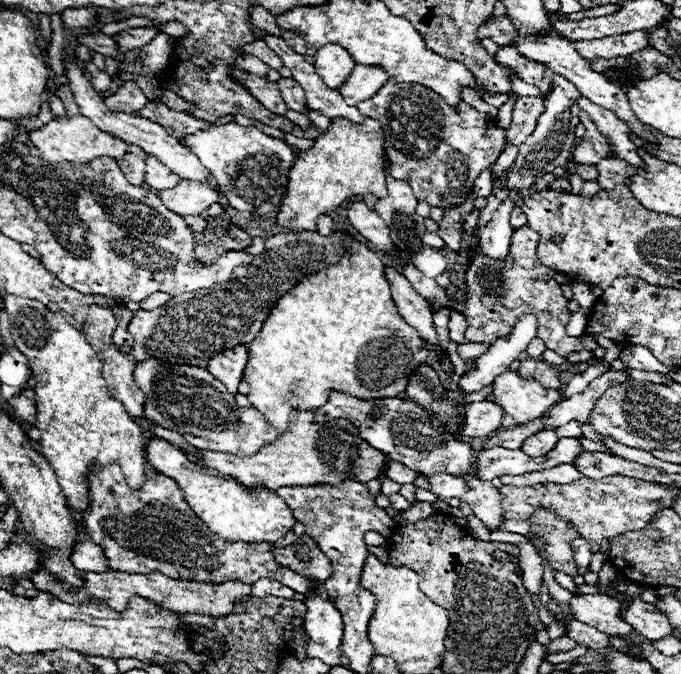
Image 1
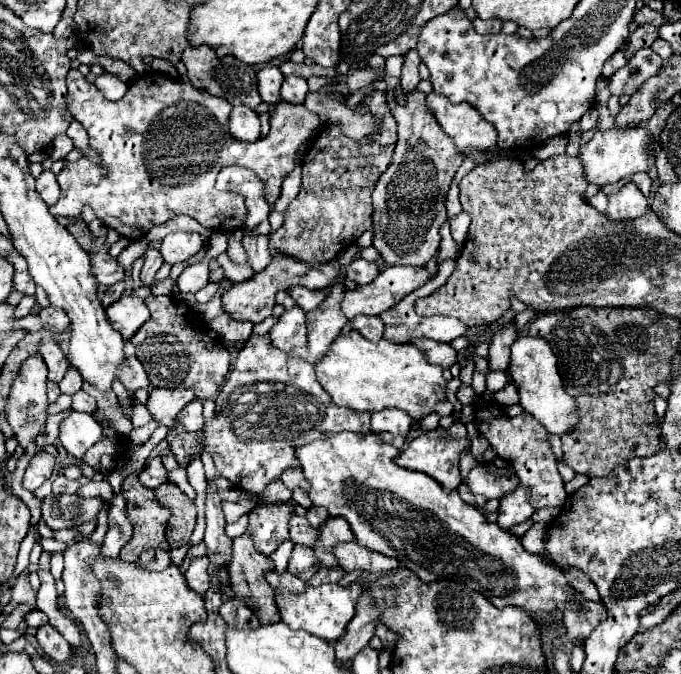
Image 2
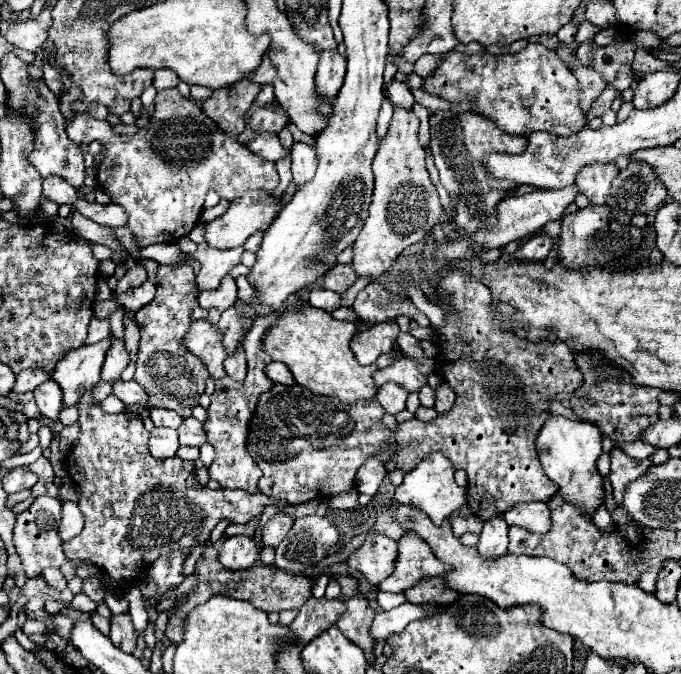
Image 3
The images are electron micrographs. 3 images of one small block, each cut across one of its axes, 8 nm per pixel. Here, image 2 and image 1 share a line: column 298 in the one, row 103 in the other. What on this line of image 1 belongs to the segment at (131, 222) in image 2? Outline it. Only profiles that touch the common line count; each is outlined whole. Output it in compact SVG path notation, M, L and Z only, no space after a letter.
M124 81L118 92L110 98L104 98L106 106L112 108L112 112L138 112L148 104L148 98L142 94L142 90L133 81Z

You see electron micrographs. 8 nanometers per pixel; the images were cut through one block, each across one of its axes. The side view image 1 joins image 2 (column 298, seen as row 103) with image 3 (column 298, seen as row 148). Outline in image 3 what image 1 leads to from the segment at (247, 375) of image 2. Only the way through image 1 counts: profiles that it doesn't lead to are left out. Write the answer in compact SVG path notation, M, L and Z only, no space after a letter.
M276 384L270 392L260 396L254 420L250 422L250 456L256 458L256 464L264 472L262 480L258 482L260 492L272 498L288 500L290 504L304 504L310 500L324 500L340 492L352 490L358 468L370 456L378 456L384 464L392 458L392 434L384 426L382 416L384 408L378 404L376 398L358 400L356 404L344 404L338 398L316 396L298 384L294 384L292 388Z

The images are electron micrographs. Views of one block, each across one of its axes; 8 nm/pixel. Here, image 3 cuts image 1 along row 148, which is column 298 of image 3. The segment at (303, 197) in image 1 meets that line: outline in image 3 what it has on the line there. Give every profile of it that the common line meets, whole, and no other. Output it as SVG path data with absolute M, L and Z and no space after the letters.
M306 302L300 308L288 306L282 310L278 320L274 320L264 334L262 348L272 360L284 362L290 368L294 380L302 388L308 388L312 394L336 396L342 402L370 400L378 392L372 380L376 364L360 366L354 360L354 354L350 352L350 340L356 336L356 332L358 328L354 324L336 320L332 314Z

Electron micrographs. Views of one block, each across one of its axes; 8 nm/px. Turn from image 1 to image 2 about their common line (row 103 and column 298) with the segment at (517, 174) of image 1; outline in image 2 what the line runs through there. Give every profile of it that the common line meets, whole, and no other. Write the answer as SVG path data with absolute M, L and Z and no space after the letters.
M296 544L292 550L292 556L290 556L290 562L288 562L288 570L294 576L308 582L316 574L318 568L320 568L320 564L318 564L318 560L314 560L314 552L310 552L308 546Z

